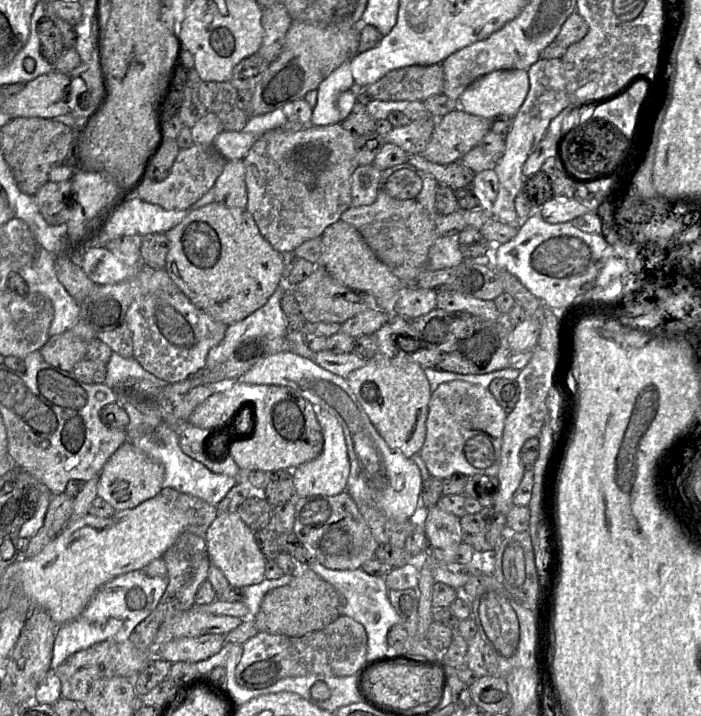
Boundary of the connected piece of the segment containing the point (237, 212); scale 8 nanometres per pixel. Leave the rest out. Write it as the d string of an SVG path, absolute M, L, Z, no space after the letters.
M214 201L191 211L165 235L169 240L169 251L164 270L193 305L227 326L265 306L284 278L282 254L262 236L246 208L230 208Z

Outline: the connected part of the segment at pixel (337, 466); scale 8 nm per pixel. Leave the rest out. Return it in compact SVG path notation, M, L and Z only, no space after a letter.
M316 409L316 416L322 429L324 448L316 459L292 470L296 497L335 496L346 491L347 488L350 461L343 428L338 420L325 410Z

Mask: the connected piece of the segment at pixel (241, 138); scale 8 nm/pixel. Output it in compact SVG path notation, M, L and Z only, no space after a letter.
M222 131L213 140L212 146L227 160L243 160L262 135L243 131Z

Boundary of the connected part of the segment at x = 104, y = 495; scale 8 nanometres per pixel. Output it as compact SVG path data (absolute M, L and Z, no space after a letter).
M126 441L104 464L99 474L97 497L106 501L116 511L133 509L160 494L163 480L163 465L140 451L132 442Z

